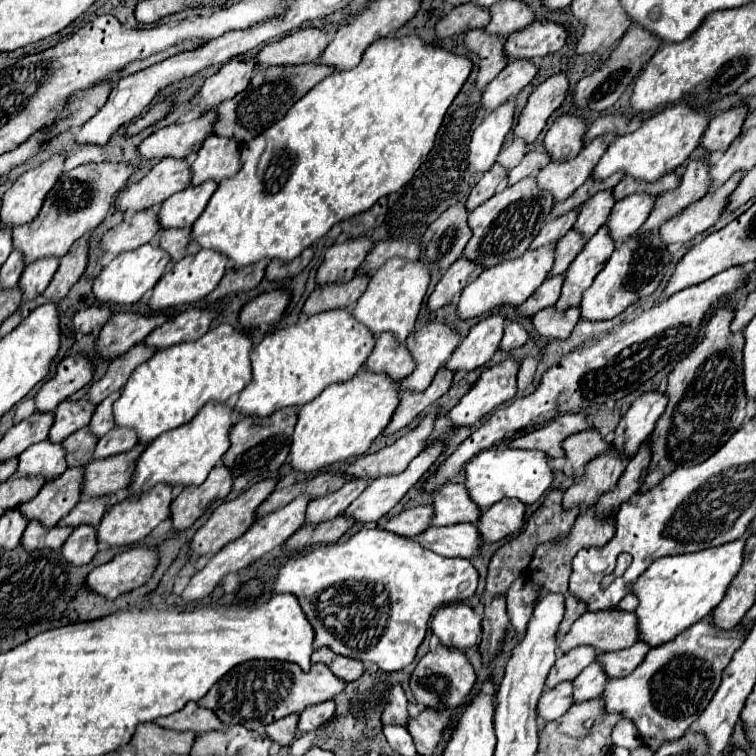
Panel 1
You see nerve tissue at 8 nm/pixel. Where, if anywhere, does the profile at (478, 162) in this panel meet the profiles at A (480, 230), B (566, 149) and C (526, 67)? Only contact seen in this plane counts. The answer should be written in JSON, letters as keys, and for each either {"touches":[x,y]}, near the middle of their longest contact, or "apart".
{"A":"apart","B":"apart","C":{"touches":[500,105]}}

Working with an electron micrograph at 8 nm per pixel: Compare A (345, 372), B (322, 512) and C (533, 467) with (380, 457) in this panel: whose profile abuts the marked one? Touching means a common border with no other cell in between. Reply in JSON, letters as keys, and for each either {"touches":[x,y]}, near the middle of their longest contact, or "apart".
{"A":"apart","B":{"touches":[362,476]},"C":"apart"}

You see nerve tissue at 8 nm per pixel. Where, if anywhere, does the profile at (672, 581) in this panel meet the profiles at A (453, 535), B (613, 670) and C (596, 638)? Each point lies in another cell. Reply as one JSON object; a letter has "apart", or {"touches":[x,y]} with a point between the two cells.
{"A":"apart","B":{"touches":[643,644]},"C":{"touches":[636,626]}}

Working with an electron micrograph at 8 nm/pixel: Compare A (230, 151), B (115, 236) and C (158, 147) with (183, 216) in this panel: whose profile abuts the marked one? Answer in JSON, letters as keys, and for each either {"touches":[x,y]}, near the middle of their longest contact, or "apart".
{"A":{"touches":[205,181]},"B":{"touches":[158,218]},"C":"apart"}

